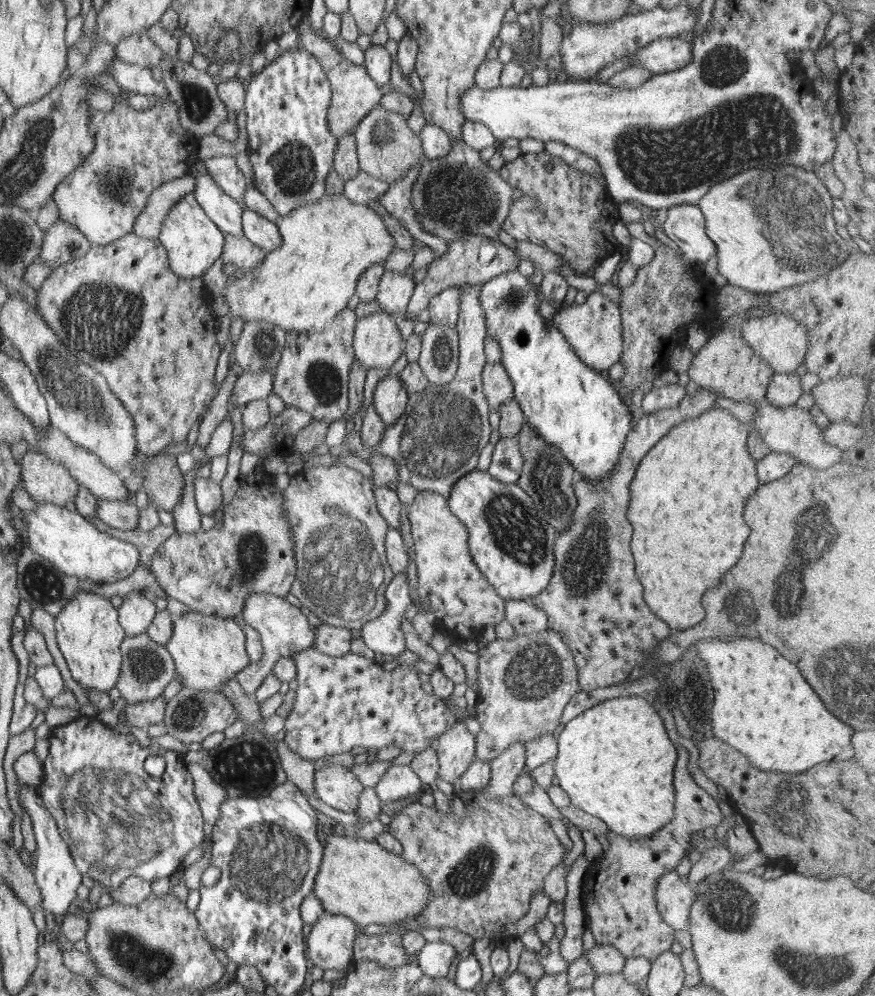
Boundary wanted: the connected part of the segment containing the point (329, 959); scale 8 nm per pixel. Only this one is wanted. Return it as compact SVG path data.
M323 913L311 925L309 934L305 938L305 952L307 958L312 960L314 966L325 970L340 970L344 972L349 968L352 958L352 946L355 943L355 924L346 916L340 914Z

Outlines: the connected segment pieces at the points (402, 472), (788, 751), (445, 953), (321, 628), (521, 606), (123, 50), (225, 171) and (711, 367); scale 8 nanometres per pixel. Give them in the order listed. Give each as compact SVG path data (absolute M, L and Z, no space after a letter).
M461 285L459 288L459 313L455 330L458 334L458 363L453 380L440 387L434 387L433 392L427 396L417 392L408 396L405 410L392 424L384 427L382 439L377 448L362 446L360 430L351 430L345 433L344 443L349 450L354 450L357 458L366 460L371 466L371 461L377 458L378 454L388 456L397 468L397 481L405 482L416 488L417 491L431 491L447 498L452 484L465 473L475 469L480 450L487 446L487 439L490 433L488 423L488 404L486 403L483 389L481 389L481 371L486 360L483 352L484 338L486 337L485 319L481 309L479 292L481 287Z
M753 638L731 640L700 640L694 644L696 655L705 662L713 686L711 726L713 738L721 740L737 752L741 752L750 767L759 771L776 771L782 774L800 774L820 763L848 760L853 756L849 738L853 730L829 714L809 684L803 680L795 664L787 662L771 646Z
M425 942L416 953L416 965L433 979L444 979L453 956L457 953L451 945L442 942Z
M324 622L314 626L312 647L329 656L340 657L349 653L349 630L326 625Z
M504 600L504 619L513 627L515 634L529 634L546 629L545 613L529 600Z
M142 32L124 36L114 46L114 57L131 65L143 65L147 69L157 66L163 54L154 42Z
M216 156L203 159L203 166L209 176L214 180L223 192L226 192L233 200L236 200L244 209L242 194L244 193L245 182L243 173L235 165L233 157Z
M721 328L718 332L707 338L705 344L692 356L691 363L686 371L691 382L701 389L707 389L711 393L717 393L719 397L741 402L761 402L765 397L765 392L771 375L775 372L767 366L754 352L748 347L740 336L737 328Z

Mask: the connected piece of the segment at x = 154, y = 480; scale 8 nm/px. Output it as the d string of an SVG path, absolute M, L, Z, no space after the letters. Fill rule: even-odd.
M135 453L127 472L139 468L143 474L140 489L145 492L145 496L157 509L172 514L175 505L180 501L184 478L177 463L172 463L171 467L168 464L165 456L148 457Z

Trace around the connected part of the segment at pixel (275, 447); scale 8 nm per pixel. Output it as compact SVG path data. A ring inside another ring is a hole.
M284 407L275 416L270 417L263 428L255 434L245 434L242 450L260 459L273 456L289 456L295 453L292 448L293 437L305 425L313 421L308 412L295 407Z

